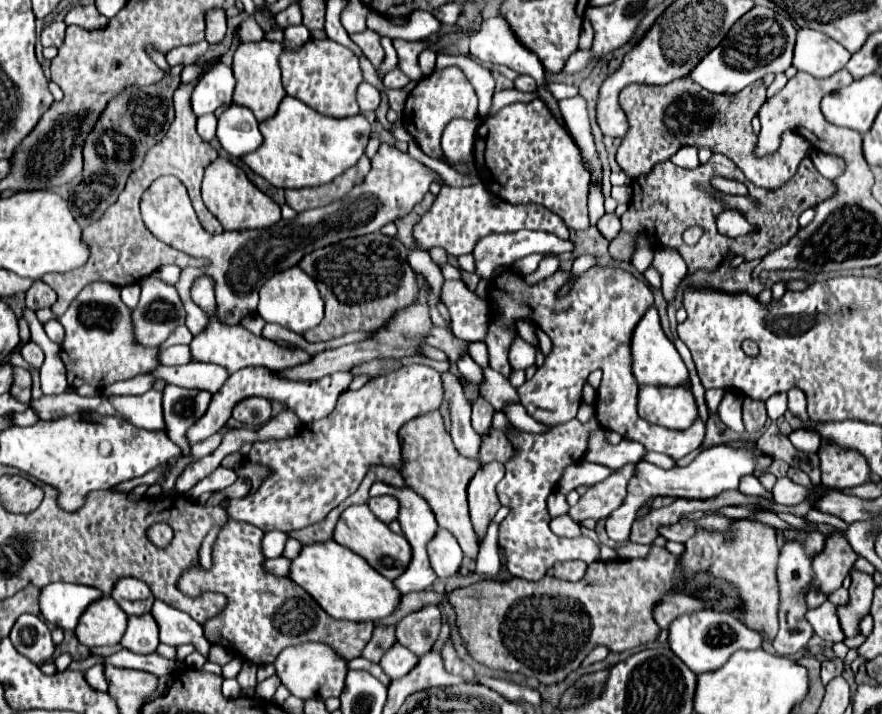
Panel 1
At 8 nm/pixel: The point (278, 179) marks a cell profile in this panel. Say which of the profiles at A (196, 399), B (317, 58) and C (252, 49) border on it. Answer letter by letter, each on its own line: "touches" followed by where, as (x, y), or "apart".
A: apart
B: touches (318, 111)
C: touches (276, 112)

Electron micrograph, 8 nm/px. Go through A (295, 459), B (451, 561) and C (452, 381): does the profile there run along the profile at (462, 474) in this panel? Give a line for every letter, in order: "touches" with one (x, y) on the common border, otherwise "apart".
A: touches (399, 437)
B: touches (454, 537)
C: touches (462, 453)

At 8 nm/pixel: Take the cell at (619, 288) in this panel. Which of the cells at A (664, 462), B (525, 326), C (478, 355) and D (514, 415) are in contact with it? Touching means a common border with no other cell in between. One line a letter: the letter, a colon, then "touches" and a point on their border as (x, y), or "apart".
A: touches (662, 453)
B: touches (525, 318)
C: touches (488, 352)
D: touches (531, 415)

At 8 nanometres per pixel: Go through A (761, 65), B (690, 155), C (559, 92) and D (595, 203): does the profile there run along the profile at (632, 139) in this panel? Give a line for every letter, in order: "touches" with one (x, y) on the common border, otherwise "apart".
A: touches (718, 92)
B: touches (684, 146)
C: apart
D: apart

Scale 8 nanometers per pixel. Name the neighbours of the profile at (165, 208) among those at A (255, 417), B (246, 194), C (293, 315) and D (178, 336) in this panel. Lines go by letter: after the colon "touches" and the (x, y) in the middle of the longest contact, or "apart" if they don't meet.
A: apart
B: touches (254, 228)
C: touches (267, 279)
D: touches (189, 329)

